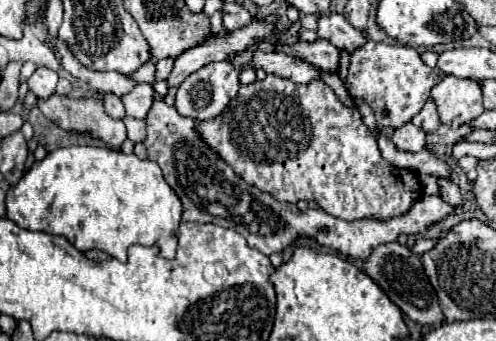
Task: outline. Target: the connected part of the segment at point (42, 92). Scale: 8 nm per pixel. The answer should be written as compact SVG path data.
M38 67L36 73L28 79L28 85L30 85L30 91L46 101L50 95L54 95L56 91L56 83L58 83L58 73L56 71L50 71L46 67Z

